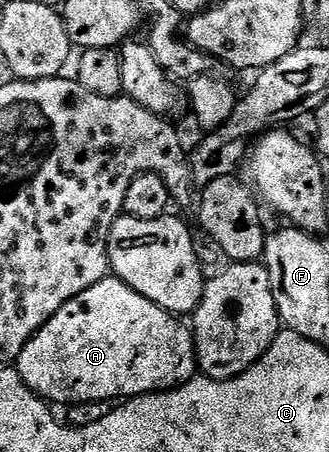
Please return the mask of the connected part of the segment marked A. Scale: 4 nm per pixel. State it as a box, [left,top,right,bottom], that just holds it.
[16,275,196,403]

